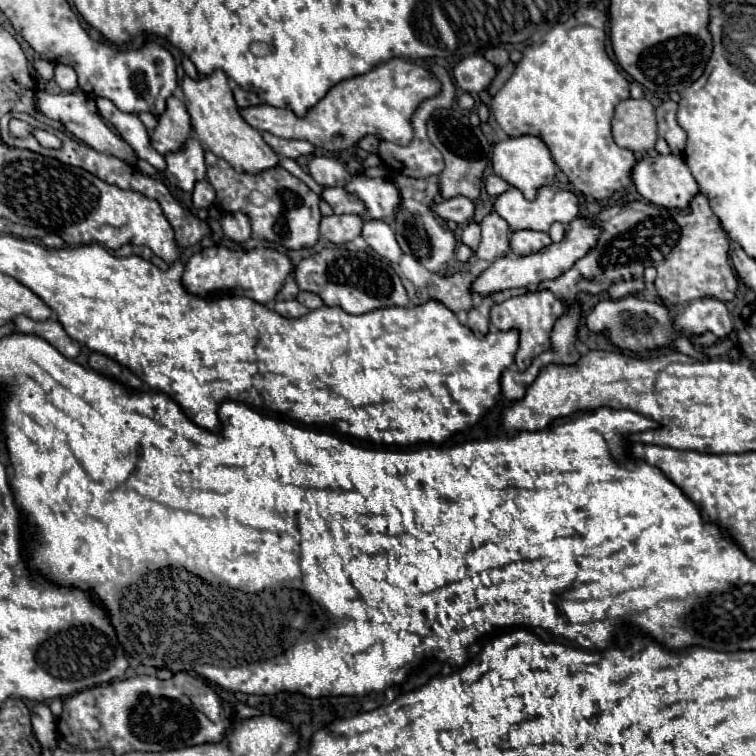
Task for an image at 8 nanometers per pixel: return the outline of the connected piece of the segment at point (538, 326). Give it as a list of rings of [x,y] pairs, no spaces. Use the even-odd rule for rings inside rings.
[[[549,290],[543,292],[527,292],[523,296],[515,296],[503,304],[495,304],[491,308],[491,324],[497,330],[517,330],[519,332],[519,350],[515,354],[515,364],[519,368],[519,372],[523,372],[533,358],[537,358],[539,354],[543,354],[545,350],[551,348],[551,340],[549,334],[553,330],[553,324],[557,318],[563,316],[563,304],[549,294]]]

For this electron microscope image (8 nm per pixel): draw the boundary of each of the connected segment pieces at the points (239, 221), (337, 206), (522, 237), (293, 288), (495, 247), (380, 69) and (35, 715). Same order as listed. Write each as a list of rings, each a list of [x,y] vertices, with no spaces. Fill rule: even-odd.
[[[241,212],[237,214],[225,214],[221,218],[221,228],[223,228],[223,234],[227,238],[231,238],[233,242],[239,242],[243,244],[245,240],[249,240],[251,236],[251,224],[249,224],[249,218]]]
[[[335,186],[335,188],[323,188],[323,196],[321,196],[331,208],[335,214],[357,214],[357,216],[363,216],[367,210],[365,210],[365,204],[349,194],[343,186]]]
[[[519,230],[517,234],[511,234],[511,252],[515,256],[529,256],[539,252],[541,248],[549,246],[551,238],[541,232],[533,230]]]
[[[287,278],[285,280],[285,284],[283,284],[283,288],[279,290],[279,294],[277,294],[277,298],[275,300],[295,300],[295,296],[299,294],[299,288],[297,288],[297,284],[293,282],[293,278]]]
[[[489,214],[481,222],[481,244],[475,250],[475,256],[487,262],[497,260],[509,252],[509,226],[497,218],[497,214]]]
[[[393,58],[385,64],[375,66],[367,74],[343,80],[335,84],[325,98],[321,98],[305,118],[297,118],[291,110],[281,110],[275,106],[251,106],[241,110],[243,118],[259,132],[271,132],[279,138],[293,138],[293,140],[307,140],[317,148],[323,148],[331,154],[339,154],[355,146],[363,136],[373,134],[381,140],[395,142],[399,146],[407,146],[413,138],[411,116],[417,106],[437,96],[441,90],[441,82],[435,74],[415,62]]]
[[[37,704],[31,712],[31,726],[33,734],[39,740],[43,748],[57,748],[57,728],[55,728],[55,718],[51,710],[45,704]]]

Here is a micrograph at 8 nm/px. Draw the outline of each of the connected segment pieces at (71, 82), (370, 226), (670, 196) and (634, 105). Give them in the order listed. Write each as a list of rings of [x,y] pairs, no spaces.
[[[57,64],[55,66],[55,82],[63,92],[79,92],[79,84],[77,84],[77,74],[71,66],[65,64]]]
[[[369,220],[363,226],[363,234],[365,242],[383,258],[387,258],[389,262],[397,264],[401,260],[401,248],[397,244],[395,232],[383,222],[383,220]]]
[[[645,156],[643,160],[639,160],[633,168],[633,182],[637,186],[637,192],[649,200],[655,206],[663,206],[663,208],[687,208],[691,204],[691,200],[699,194],[699,186],[693,178],[693,174],[689,172],[689,168],[685,166],[685,160],[681,156]]]
[[[623,100],[613,118],[615,144],[633,152],[651,152],[657,142],[657,122],[649,100]]]

